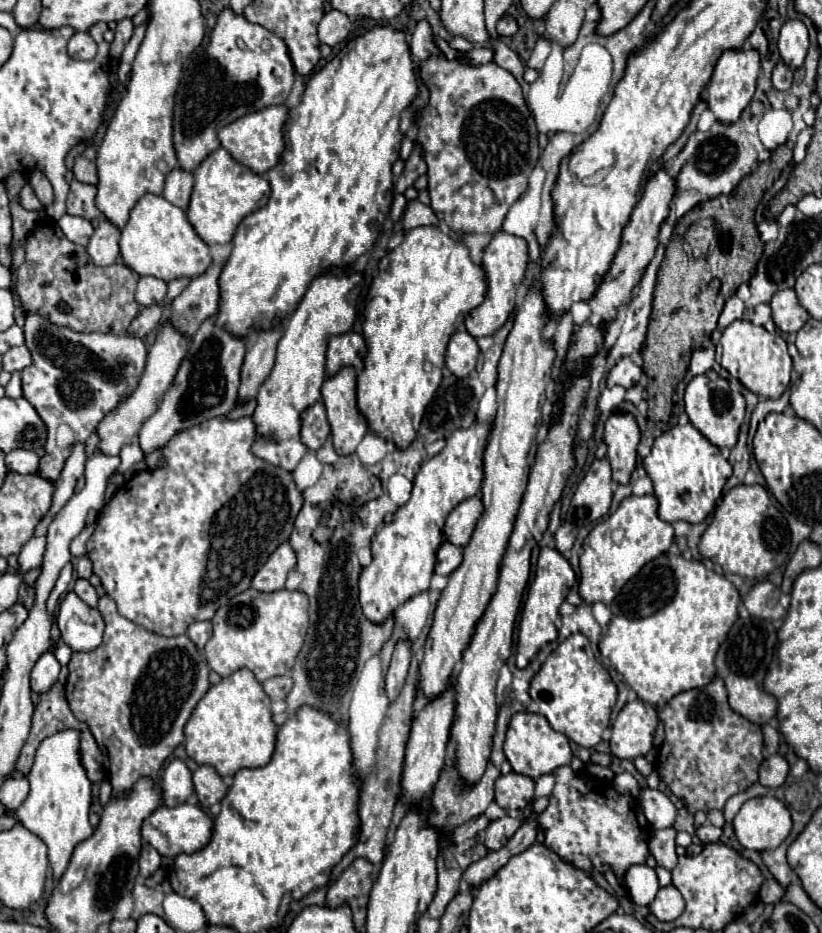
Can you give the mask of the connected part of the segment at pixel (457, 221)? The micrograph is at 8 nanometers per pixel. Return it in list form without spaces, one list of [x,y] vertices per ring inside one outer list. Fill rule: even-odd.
[[[445,55],[429,57],[419,65],[419,75],[429,89],[429,103],[417,111],[415,141],[421,145],[421,157],[427,163],[431,209],[461,237],[469,233],[495,233],[501,229],[509,207],[527,189],[529,173],[539,159],[537,127],[523,99],[521,85],[495,61],[471,65],[465,55],[459,55],[457,59],[447,59]]]

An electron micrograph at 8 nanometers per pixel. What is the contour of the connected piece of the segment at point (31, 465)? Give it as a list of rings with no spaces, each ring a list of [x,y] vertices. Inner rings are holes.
[[[13,449],[13,451],[7,453],[5,463],[7,463],[7,469],[25,475],[25,473],[35,473],[37,471],[39,457],[37,457],[37,453],[27,451],[27,449]]]

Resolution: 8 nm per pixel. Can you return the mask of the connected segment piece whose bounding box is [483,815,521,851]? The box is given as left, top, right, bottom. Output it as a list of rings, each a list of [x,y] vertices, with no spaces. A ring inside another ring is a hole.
[[[505,815],[505,817],[497,819],[497,821],[491,821],[491,825],[485,829],[485,841],[483,841],[483,845],[487,849],[491,849],[491,851],[501,849],[513,837],[513,833],[517,831],[517,827],[521,827],[521,821],[509,817],[509,815]]]

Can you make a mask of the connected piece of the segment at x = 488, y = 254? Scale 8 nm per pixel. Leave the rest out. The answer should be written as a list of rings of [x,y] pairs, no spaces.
[[[495,233],[495,237],[491,239],[491,243],[485,247],[485,255],[483,255],[483,267],[485,267],[485,275],[487,275],[487,295],[485,301],[475,307],[467,317],[465,317],[465,327],[467,331],[477,339],[483,335],[493,335],[497,329],[503,327],[503,323],[509,319],[509,315],[515,309],[517,303],[517,289],[525,277],[525,269],[527,269],[527,241],[509,233]]]

